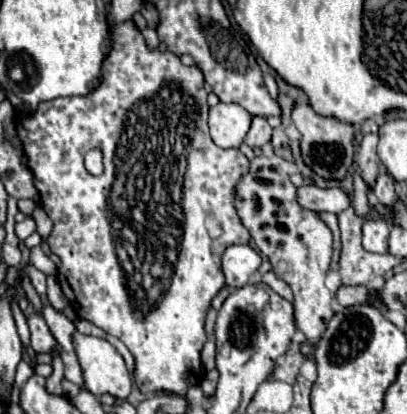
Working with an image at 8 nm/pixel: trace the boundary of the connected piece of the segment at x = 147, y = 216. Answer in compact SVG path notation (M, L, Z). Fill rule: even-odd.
M131 20L125 24L113 26L111 28L111 40L113 40L113 46L111 46L109 56L103 62L103 68L101 68L103 82L99 84L99 88L87 96L57 98L51 102L41 102L33 116L17 120L17 134L23 142L23 148L25 148L25 154L29 160L29 168L35 176L35 188L39 190L41 206L53 222L53 230L51 230L47 242L49 242L51 252L61 258L57 278L61 280L65 294L73 296L71 306L77 310L77 314L81 318L103 328L107 334L117 336L129 348L129 352L135 358L133 378L135 378L137 388L143 394L167 392L167 394L175 394L179 398L185 398L185 392L193 384L197 384L199 378L205 376L205 370L201 366L201 348L207 342L205 314L211 306L211 300L217 296L217 292L225 284L225 274L221 270L221 254L231 244L249 244L249 238L251 238L249 230L245 230L245 226L243 226L243 222L233 206L233 198L237 194L237 182L241 180L241 174L249 172L249 160L239 150L233 150L233 148L223 150L223 148L213 144L209 130L207 130L209 106L207 106L207 92L203 88L205 80L203 80L203 74L197 66L191 66L191 68L183 66L181 60L171 52L159 52L159 50L149 52L141 32L133 26ZM91 148L99 148L103 152L105 172L101 176L91 176L83 166L83 156ZM209 214L221 222L223 234L219 238L211 238L207 228L205 228L205 218Z

